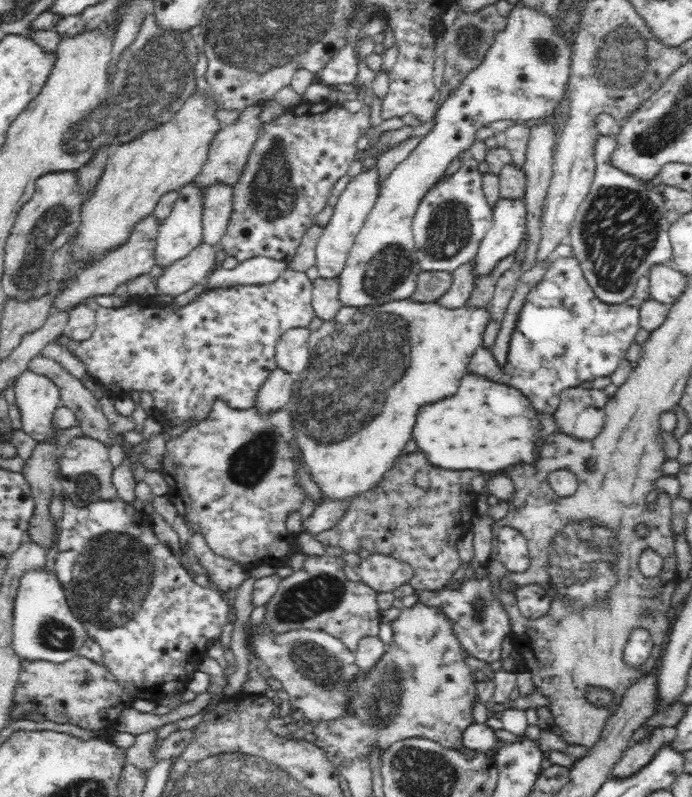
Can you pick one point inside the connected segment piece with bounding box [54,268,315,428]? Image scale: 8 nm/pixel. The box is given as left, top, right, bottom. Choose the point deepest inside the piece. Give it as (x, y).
(221, 347)

